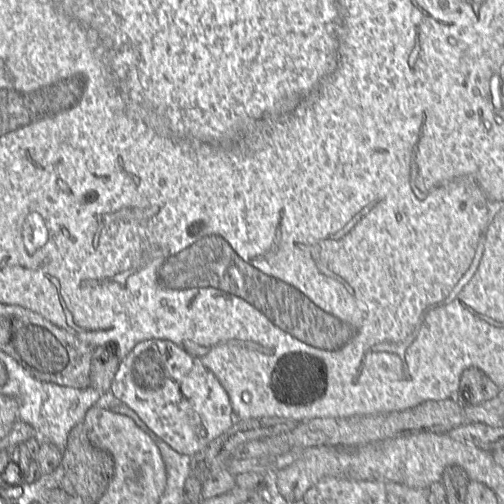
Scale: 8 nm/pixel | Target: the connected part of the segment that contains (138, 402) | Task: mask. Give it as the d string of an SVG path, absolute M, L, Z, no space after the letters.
M169 340L139 342L120 360L110 392L131 408L164 442L180 454L194 456L232 427L235 417L227 392L215 375L201 361Z

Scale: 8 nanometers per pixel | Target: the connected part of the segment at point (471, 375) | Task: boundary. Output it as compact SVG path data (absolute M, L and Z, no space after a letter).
M476 367L463 371L459 388L453 397L462 407L476 406L495 398L500 388L483 372Z

